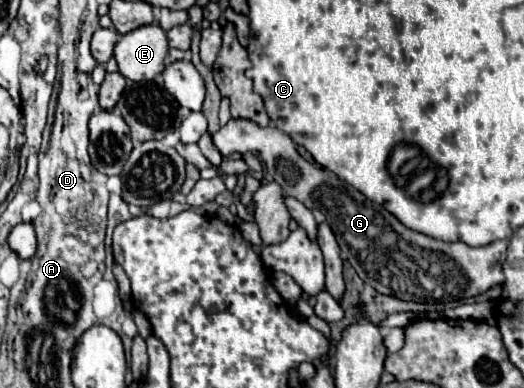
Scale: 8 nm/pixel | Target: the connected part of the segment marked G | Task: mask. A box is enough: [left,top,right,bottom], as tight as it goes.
[213,119,507,303]

